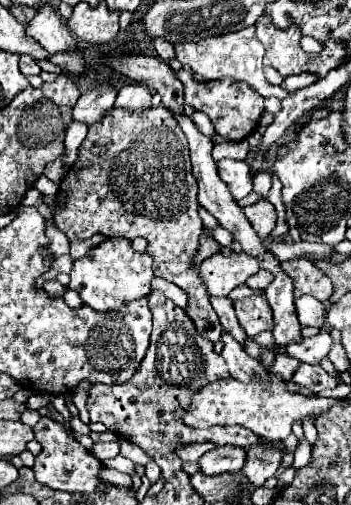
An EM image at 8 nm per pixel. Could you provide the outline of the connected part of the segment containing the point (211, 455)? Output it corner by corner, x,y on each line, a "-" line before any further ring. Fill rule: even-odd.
224,445
224,447
214,447
206,455
198,459
200,471
206,475
220,475
228,471
240,471
246,461
246,451
244,447
234,447
234,445

